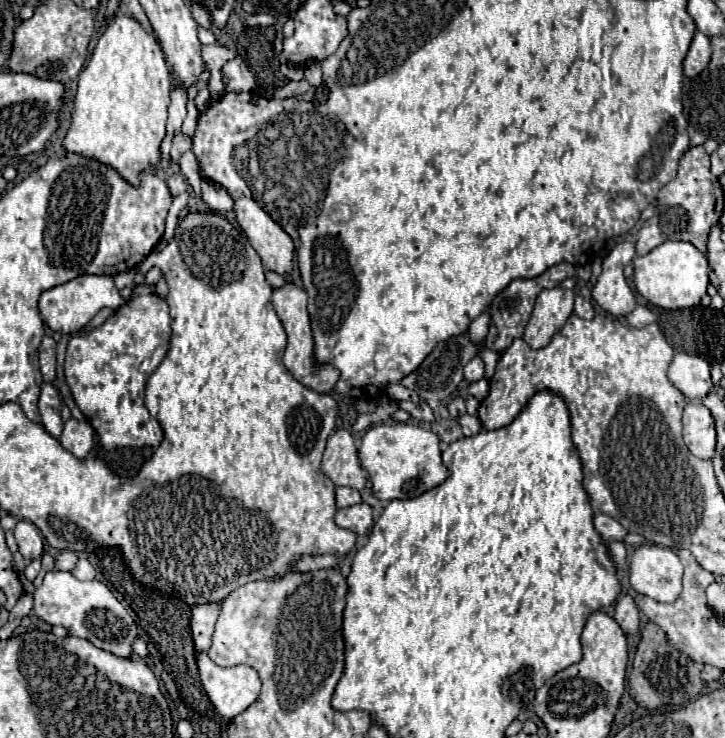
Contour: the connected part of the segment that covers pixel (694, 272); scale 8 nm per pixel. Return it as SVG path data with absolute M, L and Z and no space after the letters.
M665 241L643 257L633 259L635 289L653 305L663 309L685 309L699 305L709 285L707 257L685 241Z

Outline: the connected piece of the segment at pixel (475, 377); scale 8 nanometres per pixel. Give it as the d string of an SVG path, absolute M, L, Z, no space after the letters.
M473 357L473 359L465 365L465 369L463 369L463 377L465 377L465 381L469 381L469 383L479 381L479 379L483 377L483 373L485 373L485 365L483 365L483 359L481 359L481 357Z

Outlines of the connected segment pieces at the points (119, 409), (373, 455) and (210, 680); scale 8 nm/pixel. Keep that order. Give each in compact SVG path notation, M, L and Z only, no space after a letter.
M155 293L139 295L121 305L101 327L87 335L71 337L65 357L65 379L75 403L99 435L105 451L123 447L159 447L163 429L141 403L147 377L165 357L169 347L169 307Z
M387 423L371 427L361 439L359 461L369 473L373 495L381 501L417 497L449 477L449 469L441 459L439 437L415 423Z
M205 651L197 655L197 665L203 689L221 717L233 719L259 699L261 679L253 667L235 665L223 669Z

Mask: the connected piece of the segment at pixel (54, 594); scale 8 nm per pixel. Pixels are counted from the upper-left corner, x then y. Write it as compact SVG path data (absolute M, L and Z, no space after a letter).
M53 569L45 575L43 583L33 591L35 615L49 625L63 625L69 635L81 637L119 657L131 655L131 643L137 637L137 625L127 609L101 581L79 581L69 571Z

